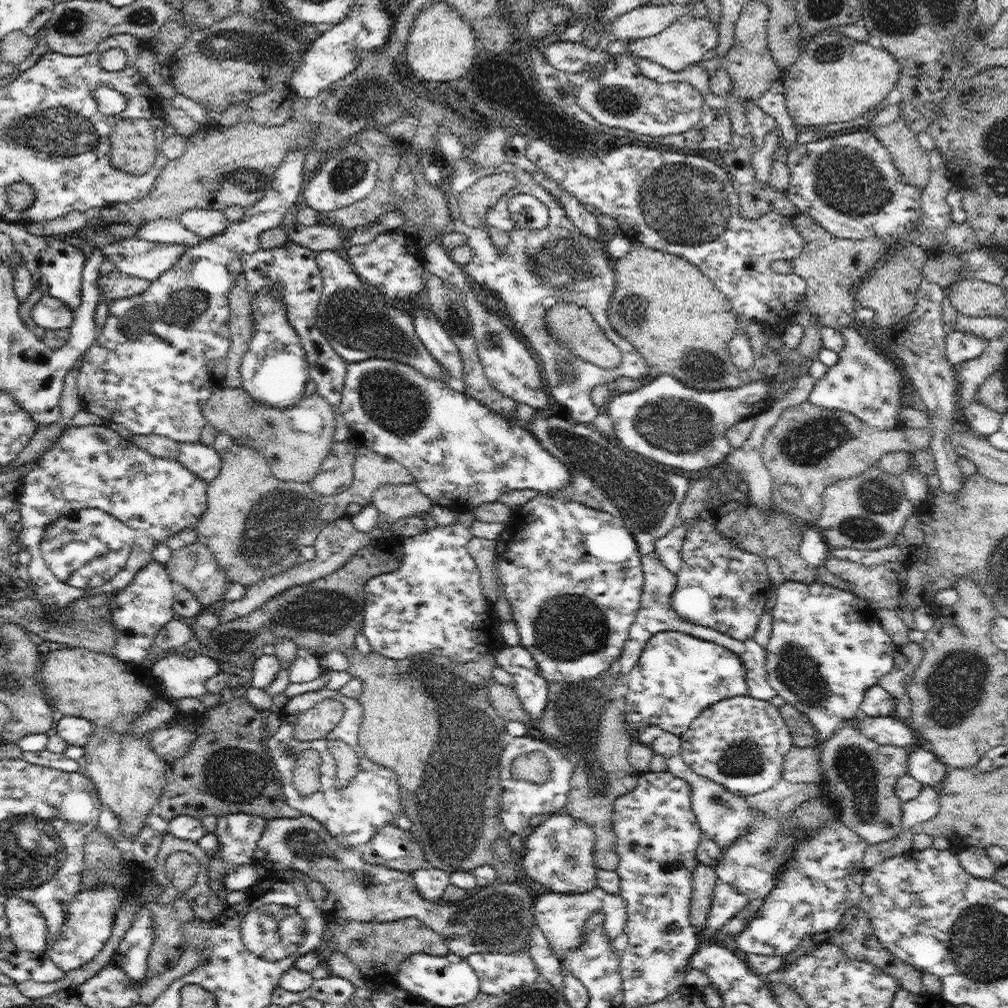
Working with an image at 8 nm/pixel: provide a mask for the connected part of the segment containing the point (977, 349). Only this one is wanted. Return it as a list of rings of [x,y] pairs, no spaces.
[[[961,331],[948,332],[946,336],[946,360],[953,366],[972,360],[984,354],[988,342],[986,338],[966,334]]]

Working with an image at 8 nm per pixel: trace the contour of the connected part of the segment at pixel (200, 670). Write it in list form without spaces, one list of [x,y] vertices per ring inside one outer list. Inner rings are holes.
[[[185,652],[162,656],[150,669],[166,695],[187,700],[207,691],[206,680],[221,671],[219,665],[210,655]]]

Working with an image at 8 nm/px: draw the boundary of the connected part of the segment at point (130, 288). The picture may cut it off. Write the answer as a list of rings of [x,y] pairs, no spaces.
[[[116,269],[106,275],[100,273],[97,283],[102,297],[110,302],[140,295],[152,286],[149,280],[126,276]]]

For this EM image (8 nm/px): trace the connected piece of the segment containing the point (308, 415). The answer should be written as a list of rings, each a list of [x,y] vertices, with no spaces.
[[[222,386],[214,389],[208,402],[204,404],[203,415],[207,423],[212,424],[218,434],[228,433],[236,445],[254,447],[261,452],[271,466],[272,474],[280,480],[311,482],[334,443],[335,412],[332,405],[317,392],[310,395],[305,394],[292,407],[278,409],[258,403],[242,387]]]

